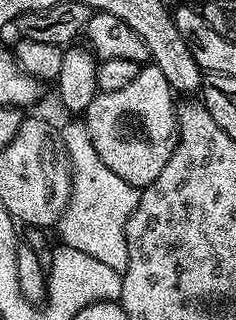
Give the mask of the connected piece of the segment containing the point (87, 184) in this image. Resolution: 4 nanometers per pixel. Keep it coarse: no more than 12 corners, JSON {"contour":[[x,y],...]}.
{"contour":[[84,120],[63,136],[73,194],[60,244],[124,274],[141,198],[99,159]]}

